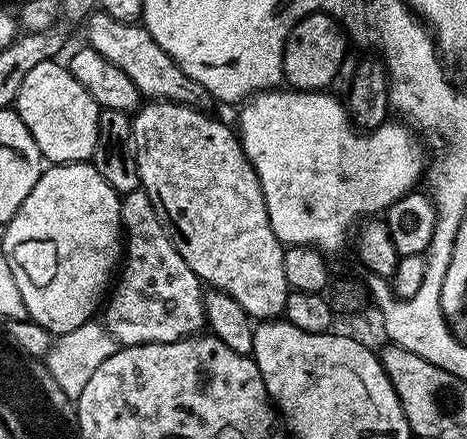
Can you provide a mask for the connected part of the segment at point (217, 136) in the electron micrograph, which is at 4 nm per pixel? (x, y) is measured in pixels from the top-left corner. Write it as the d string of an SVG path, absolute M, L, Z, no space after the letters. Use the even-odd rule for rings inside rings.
M154 100L144 103L134 113L132 117L134 120L131 126L132 140L130 141L131 146L136 152L134 167L141 182L140 187L151 198L152 206L155 207L160 224L167 230L167 234L171 238L173 245L179 250L192 272L202 280L202 283L205 283L208 287L216 291L227 293L229 297L234 298L235 302L238 302L239 306L242 306L243 310L248 313L250 319L259 322L276 319L284 313L286 298L289 293L289 287L285 278L285 246L271 228L270 218L267 217L266 199L263 198L262 184L259 182L258 175L255 174L254 168L242 150L241 141L237 137L236 131L234 129L232 131L225 123L209 115L211 114L202 109L187 107L186 104Z

